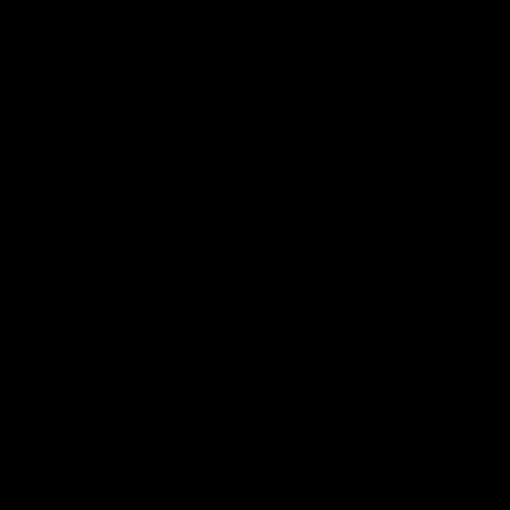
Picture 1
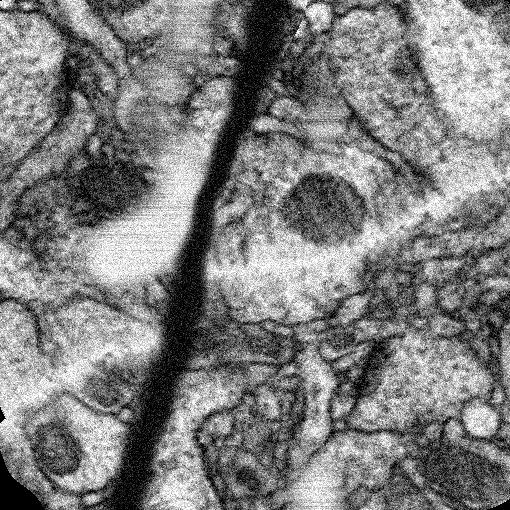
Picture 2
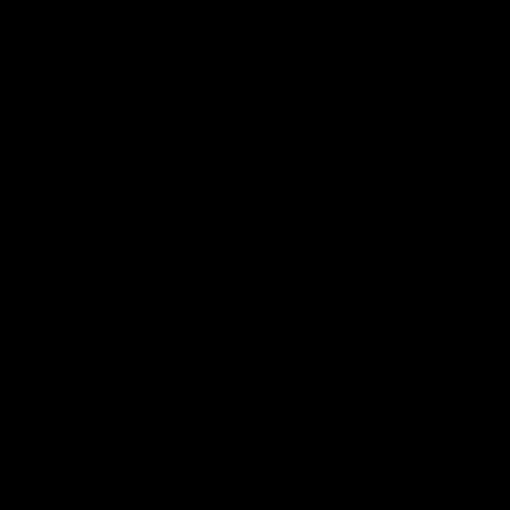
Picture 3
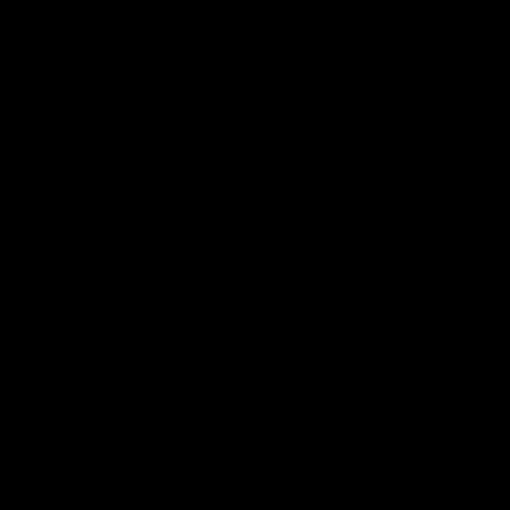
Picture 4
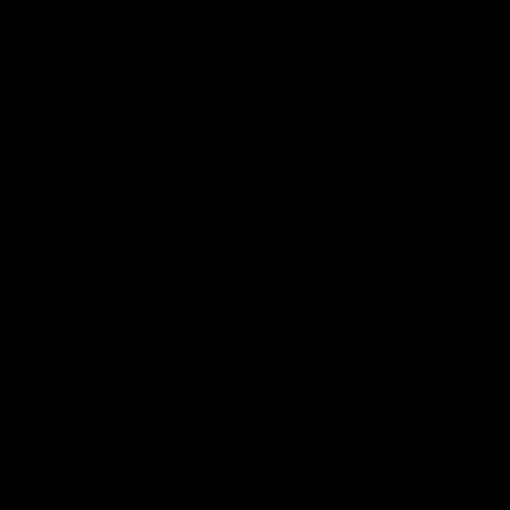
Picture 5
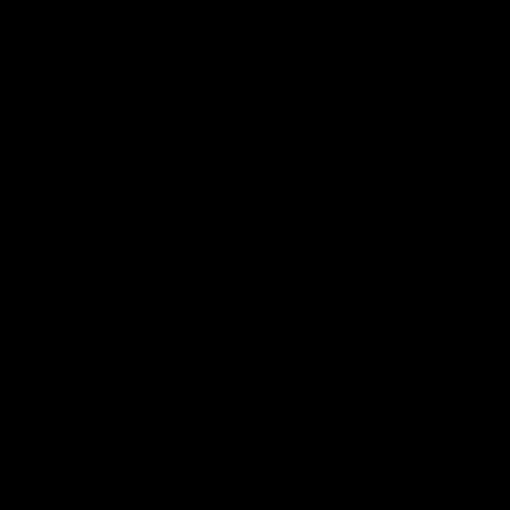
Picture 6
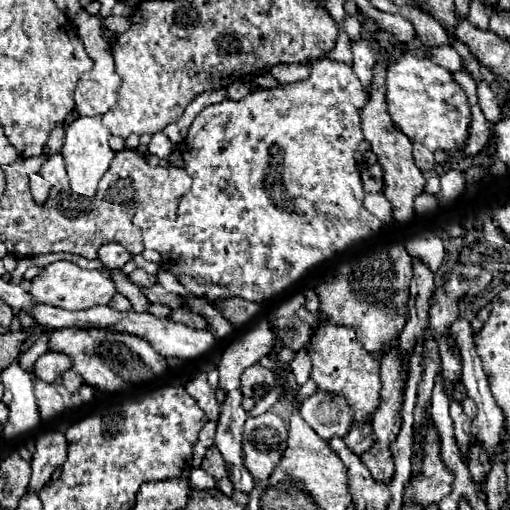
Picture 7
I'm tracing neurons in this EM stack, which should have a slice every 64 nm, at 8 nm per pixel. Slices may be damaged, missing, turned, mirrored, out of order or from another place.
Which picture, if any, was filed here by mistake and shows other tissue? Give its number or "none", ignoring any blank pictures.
none

